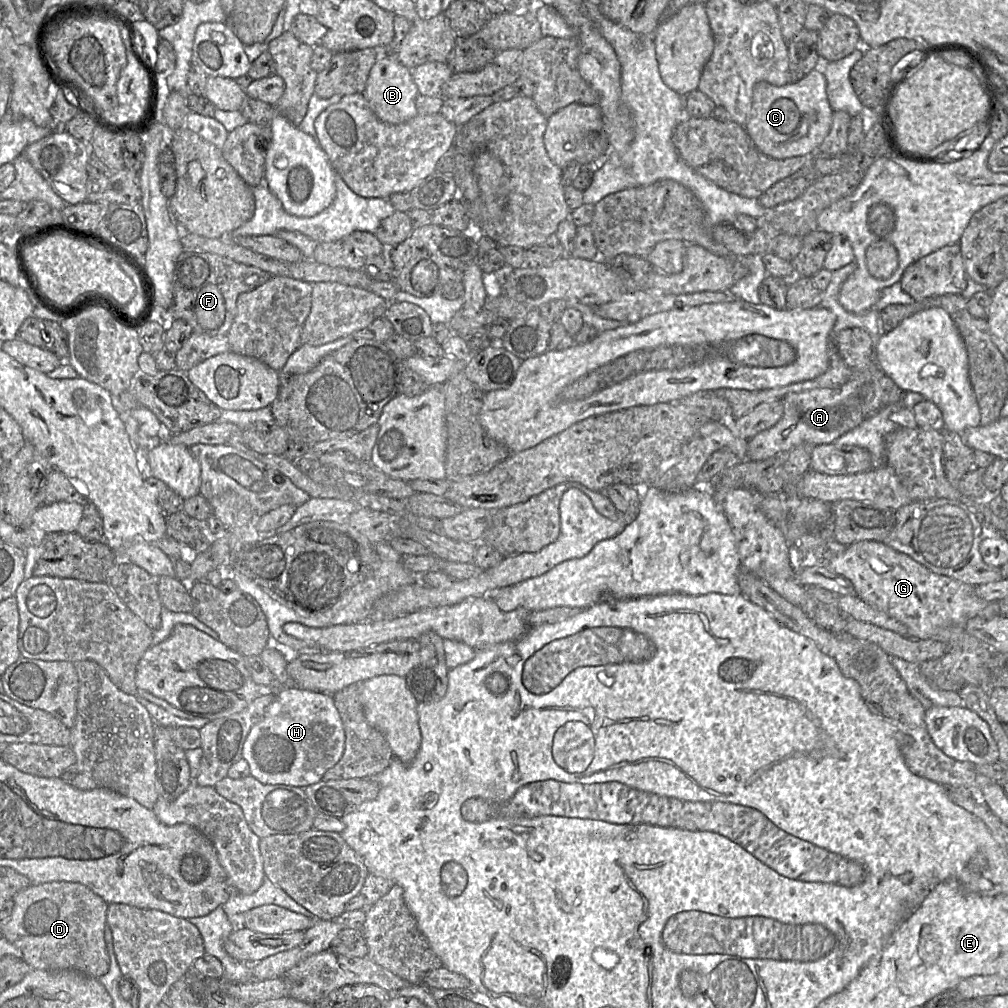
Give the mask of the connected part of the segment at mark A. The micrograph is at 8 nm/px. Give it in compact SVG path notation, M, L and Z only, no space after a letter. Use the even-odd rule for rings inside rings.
M861 328L840 331L836 334L836 348L851 369L848 381L836 388L815 389L784 396L781 419L748 441L747 460L761 461L779 453L788 453L803 444L833 443L883 407L902 403L904 391L875 361L872 338L867 331Z

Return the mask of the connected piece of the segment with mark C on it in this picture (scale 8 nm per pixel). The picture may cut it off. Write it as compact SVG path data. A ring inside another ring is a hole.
M821 67L801 80L783 86L757 82L753 87L751 111L744 124L755 146L774 159L815 154L832 125L834 111L828 101L826 86Z

